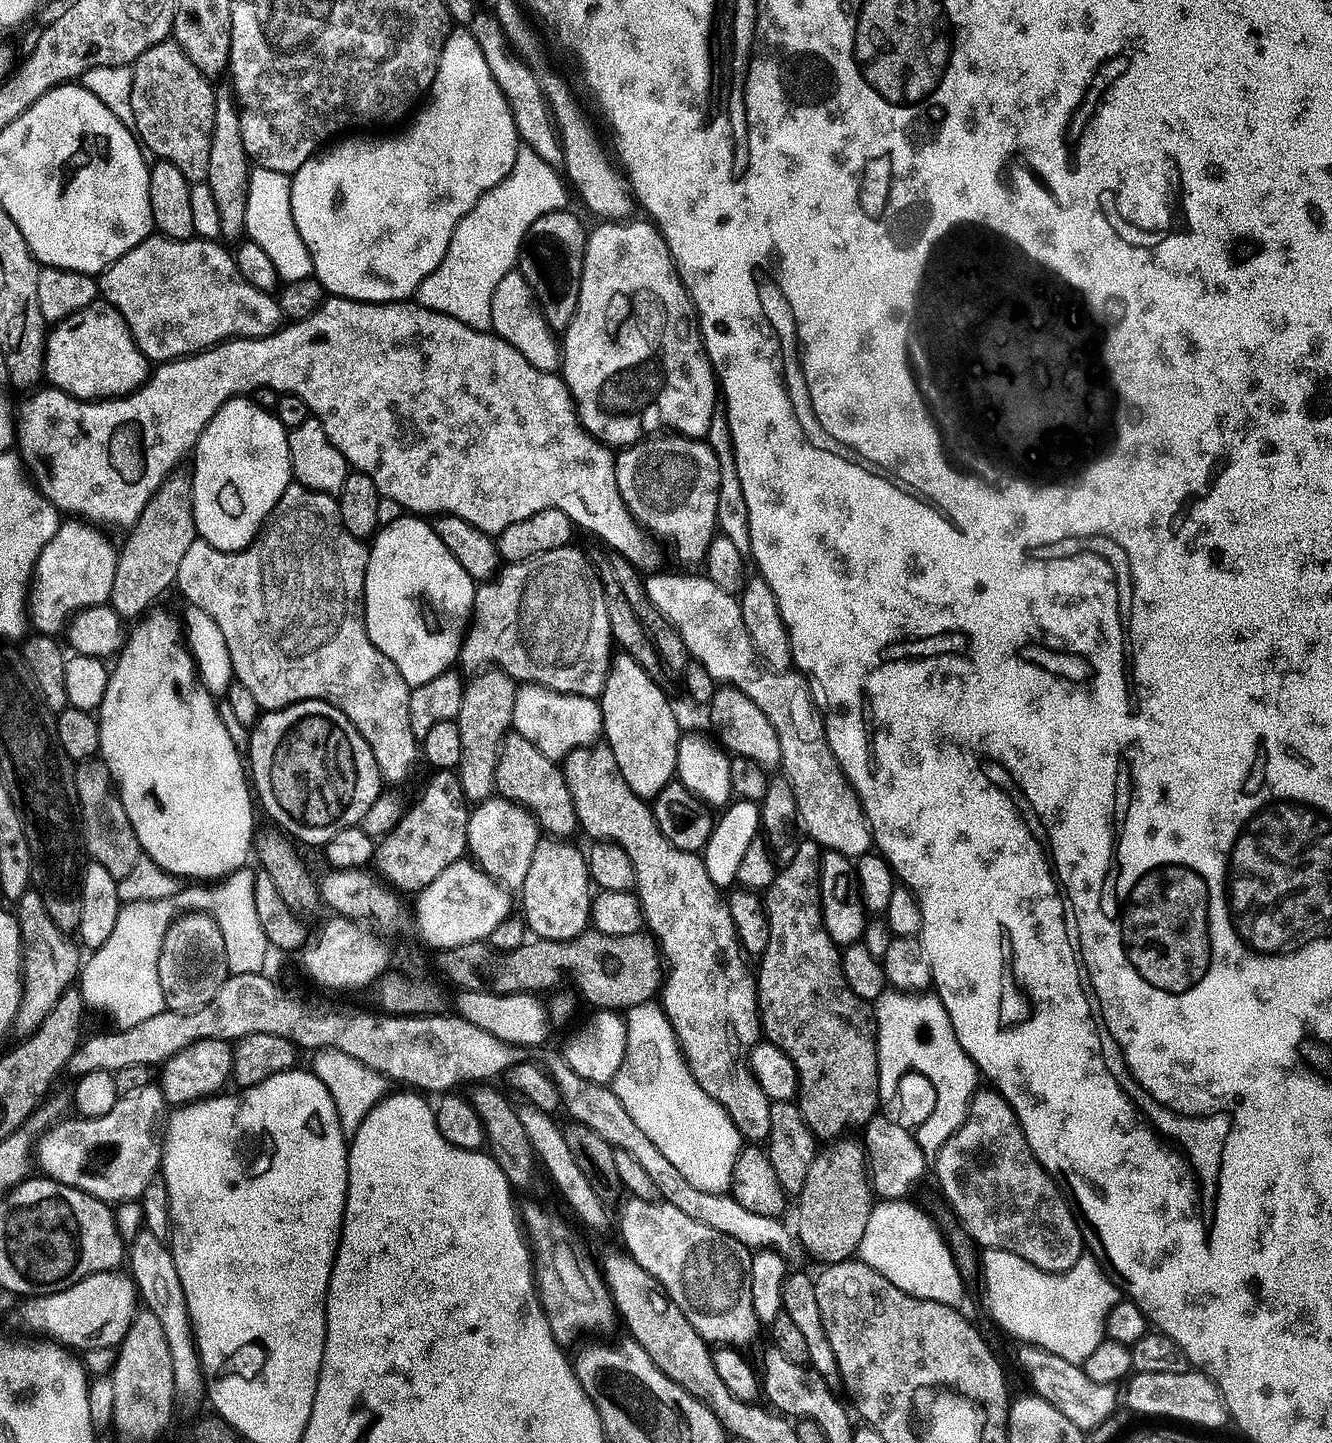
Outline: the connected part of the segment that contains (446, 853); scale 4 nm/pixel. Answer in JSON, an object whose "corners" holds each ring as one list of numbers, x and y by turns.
{"corners":[[433,771,431,775,420,801,409,812,407,810,391,834,379,841,376,850,375,871,385,884,400,894,422,893,441,876,442,870,469,855,470,801,464,796,460,777,456,772]]}

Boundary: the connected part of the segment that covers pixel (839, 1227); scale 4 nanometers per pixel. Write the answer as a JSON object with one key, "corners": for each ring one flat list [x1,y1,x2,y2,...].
{"corners":[[841,1139,832,1160,821,1159,799,1193,800,1217,796,1220,795,1235,812,1256,823,1262,853,1259,866,1234,867,1223,874,1207,870,1183,870,1161,863,1143]]}

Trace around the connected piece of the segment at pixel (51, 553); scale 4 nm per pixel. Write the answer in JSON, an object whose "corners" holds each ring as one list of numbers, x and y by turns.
{"corners":[[65,521,39,556,28,603,31,627,33,624,39,635,57,637,67,629,73,615,85,609,107,605,111,601,119,551,103,534,106,535,83,521]]}

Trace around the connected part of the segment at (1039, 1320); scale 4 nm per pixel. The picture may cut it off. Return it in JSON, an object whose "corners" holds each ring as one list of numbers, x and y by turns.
{"corners":[[988,1250,983,1255,984,1288,988,1291,986,1304,996,1304,995,1316,1000,1316,1000,1320,1004,1320,1000,1326,1001,1329,1008,1324,1003,1331,1009,1337,1014,1336,1021,1340,1019,1342,1021,1345,1040,1348,1058,1358,1066,1358,1066,1362,1078,1365,1084,1363,1080,1356,1072,1356,1072,1352,1060,1352,1056,1355,1056,1348,1088,1348,1088,1352,1094,1354,1094,1350,1098,1350,1098,1346,1105,1343,1108,1315,1115,1304,1121,1303,1122,1292,1120,1296,1119,1290,1112,1285,1113,1277,1105,1271,1102,1264,1100,1269,1100,1264,1096,1261,1099,1259,1095,1255,1085,1254,1080,1259,1080,1263,1072,1267,1069,1272,1059,1274,1035,1271,1031,1264,1013,1252]]}

